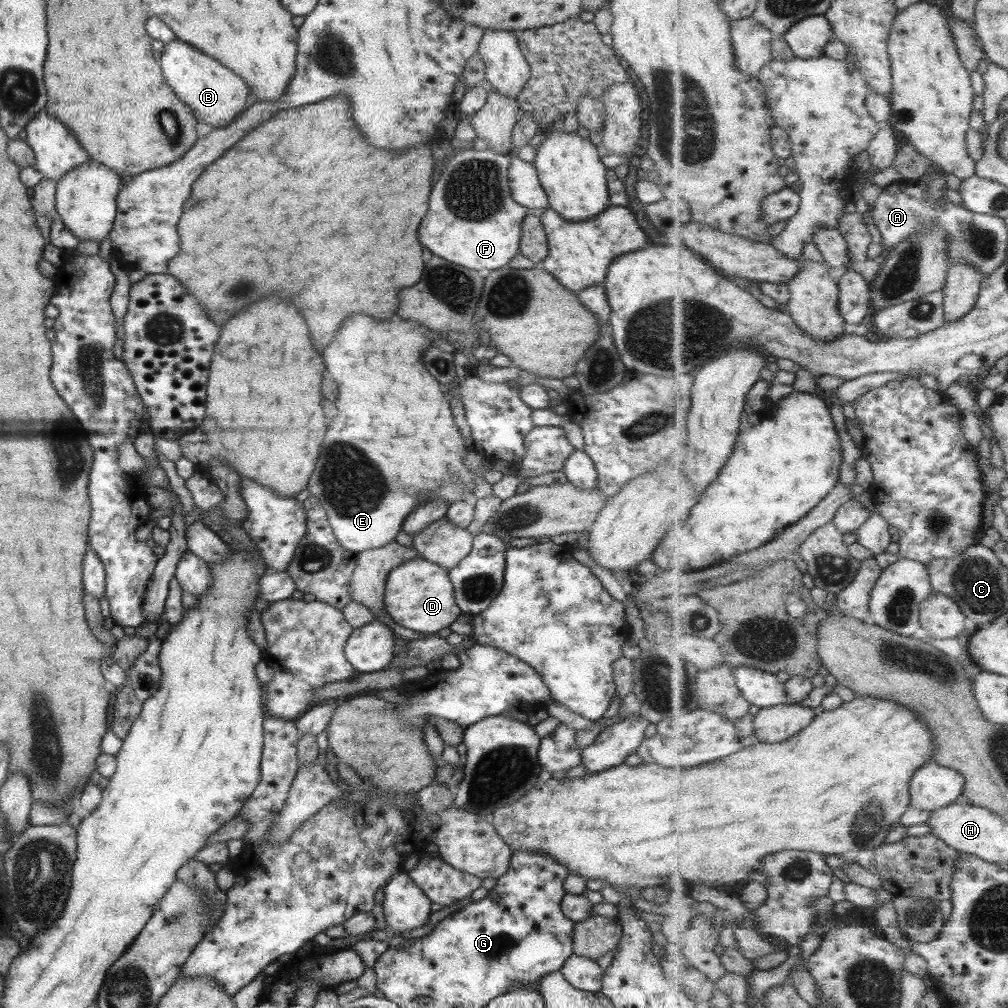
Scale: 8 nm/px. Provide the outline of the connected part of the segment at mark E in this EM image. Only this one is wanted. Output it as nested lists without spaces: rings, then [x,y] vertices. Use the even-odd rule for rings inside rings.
[[[351,314],[341,322],[341,326],[335,332],[333,340],[321,352],[323,362],[325,362],[325,370],[331,374],[333,382],[339,388],[337,390],[337,400],[335,400],[337,412],[327,423],[326,433],[319,449],[318,460],[315,461],[306,490],[321,503],[333,536],[337,539],[338,544],[349,552],[358,554],[364,550],[379,548],[386,545],[387,542],[393,541],[397,532],[401,530],[404,516],[407,516],[407,513],[410,513],[411,509],[423,499],[439,497],[449,504],[456,500],[465,500],[462,494],[465,491],[469,492],[470,490],[471,494],[473,494],[474,484],[472,482],[473,476],[470,473],[471,470],[466,469],[461,461],[461,458],[469,449],[463,447],[463,437],[457,431],[455,423],[453,423],[449,403],[443,397],[439,383],[435,382],[435,378],[430,374],[427,374],[422,361],[422,354],[430,347],[431,341],[440,336],[441,334],[438,332],[422,324],[417,324],[417,322],[407,322],[407,320],[397,320],[397,322],[385,320],[385,322],[381,322],[381,320],[373,320],[373,318],[365,316],[365,314]]]

